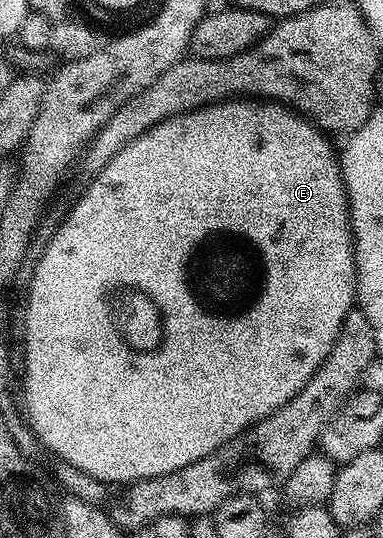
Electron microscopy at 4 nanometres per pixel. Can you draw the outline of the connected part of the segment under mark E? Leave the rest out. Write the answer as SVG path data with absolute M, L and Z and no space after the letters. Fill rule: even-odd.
M233 98L233 99L230 99L230 100L222 100L222 101L220 101L220 103L218 103L218 104L207 104L207 105L206 105L206 106L205 106L205 107L204 107L204 108L195 108L195 109L194 109L194 111L192 111L192 112L183 112L183 113L182 113L182 114L178 114L178 115L177 115L177 116L175 116L175 117L174 117L174 118L170 118L170 119L169 119L169 120L164 120L164 121L163 121L163 122L162 122L162 123L160 123L160 124L159 124L159 125L158 125L158 126L154 126L154 127L153 127L153 128L152 128L152 129L151 129L151 130L149 130L149 132L147 132L147 133L146 133L146 134L142 134L142 135L141 135L141 136L140 136L140 137L139 137L139 138L137 138L137 140L135 140L135 141L134 141L134 142L130 142L130 143L129 143L129 144L127 144L127 145L126 145L126 146L125 146L125 147L124 147L124 149L123 149L123 150L122 150L122 151L120 151L120 152L119 152L119 153L118 153L118 154L114 154L114 158L113 158L113 159L112 159L112 161L111 161L111 162L110 162L110 163L109 163L109 164L108 164L108 165L107 165L107 166L105 166L105 168L103 168L103 170L101 170L101 171L100 171L100 172L97 172L97 173L95 173L95 175L93 175L93 176L92 176L92 177L91 177L91 180L92 180L92 185L90 185L90 186L89 186L89 188L88 188L88 189L86 189L86 190L85 190L85 192L84 192L84 193L82 193L82 194L81 194L81 196L80 196L80 201L78 201L78 202L77 202L77 204L76 204L76 205L74 205L74 206L73 206L73 208L72 208L72 209L70 209L70 210L69 210L69 212L68 212L68 217L66 217L66 218L65 218L65 220L64 220L64 221L62 221L62 222L61 222L61 224L60 224L60 225L58 225L58 226L57 226L57 228L56 228L56 233L54 233L54 234L53 234L53 236L52 236L52 237L50 237L50 238L49 238L49 240L48 240L48 245L46 245L46 246L45 246L45 248L44 248L44 253L42 253L42 254L41 254L41 256L40 256L40 261L38 261L38 262L37 262L37 261L35 261L35 264L34 264L34 267L33 267L33 269L32 269L32 275L31 275L31 277L30 277L30 283L32 283L32 285L30 285L30 286L29 286L29 288L28 288L28 300L29 300L29 302L30 302L30 303L32 303L32 304L52 304L52 305L50 305L50 306L49 306L49 308L48 308L48 313L44 313L44 312L36 312L36 308L35 308L35 306L34 306L34 305L32 305L32 304L28 304L28 305L26 305L26 306L25 306L25 308L24 308L24 312L25 312L25 314L26 314L26 315L28 315L28 316L32 316L32 315L33 315L33 316L32 316L32 320L33 320L33 321L32 321L32 320L28 320L28 321L26 321L26 322L25 322L25 324L24 324L24 360L25 360L25 364L24 364L24 368L25 368L25 370L26 370L26 371L28 371L28 372L29 372L29 374L30 374L30 375L32 375L32 376L36 376L36 384L32 384L32 385L30 385L30 386L29 386L29 384L28 384L28 385L27 385L27 387L25 387L25 388L24 388L24 389L23 389L23 391L24 391L24 397L25 397L25 406L26 406L26 407L27 407L27 408L28 408L28 424L29 424L29 426L30 426L30 427L31 427L31 428L32 428L32 430L33 430L33 433L34 433L34 435L35 435L35 436L36 436L36 439L37 439L37 440L38 440L38 441L39 441L39 443L40 443L40 444L41 444L41 445L43 445L43 447L44 447L44 448L46 448L46 447L48 447L48 448L49 448L49 450L50 450L50 451L52 451L52 452L53 452L53 454L54 454L54 455L56 455L56 456L57 456L57 457L56 457L56 458L55 458L55 459L56 459L56 460L57 460L57 461L60 461L60 462L63 462L63 463L66 463L66 464L69 464L69 465L70 465L70 466L78 466L78 470L82 470L82 471L83 471L83 472L85 472L85 473L86 473L86 474L90 474L90 475L91 475L91 476L93 476L93 477L94 477L94 478L98 478L98 479L99 479L99 480L101 480L101 481L102 481L102 482L103 482L103 484L107 484L107 485L109 485L109 486L115 486L115 484L120 484L120 485L119 485L119 486L127 486L127 485L129 485L129 484L131 484L131 483L133 483L133 482L135 482L135 481L137 481L137 480L149 480L149 479L150 479L150 478L154 478L154 477L155 477L155 476L161 476L161 475L162 475L162 474L170 474L170 473L171 473L171 472L173 472L173 471L174 471L174 470L182 470L182 466L190 466L190 462L198 462L198 458L206 458L206 457L207 457L207 456L208 456L208 455L209 455L209 454L211 454L211 453L212 453L212 452L213 452L213 451L214 451L214 450L218 450L218 449L219 449L219 448L220 448L220 447L222 447L222 446L223 446L223 445L224 445L224 444L229 444L229 443L230 443L230 441L232 441L232 440L233 440L233 439L234 439L234 437L236 437L236 436L240 436L240 435L241 435L241 434L242 434L242 433L243 433L243 432L244 432L244 431L245 431L245 430L247 430L247 428L250 428L250 427L252 427L252 425L253 425L253 424L256 424L256 423L258 423L258 422L259 422L259 421L260 421L260 420L265 420L265 418L267 418L267 417L268 417L268 416L269 416L269 415L270 415L270 414L274 414L274 410L278 410L278 409L279 409L279 408L281 408L281 407L282 407L282 406L286 406L286 402L290 402L290 398L294 398L294 394L298 394L298 393L299 393L299 392L300 392L300 388L301 388L301 386L302 386L302 385L304 385L304 383L305 383L305 382L307 382L307 380L309 380L309 379L310 379L310 378L311 378L311 376L313 376L313 375L314 375L314 374L315 374L315 373L316 373L316 371L317 371L317 370L318 370L318 366L322 366L322 362L323 362L323 361L324 361L324 359L325 359L325 358L326 358L326 357L327 357L327 356L328 356L328 355L329 355L329 354L330 354L330 350L331 350L331 349L332 349L332 347L334 347L334 345L335 345L335 344L336 344L336 339L337 339L337 338L338 338L338 334L339 334L339 333L340 333L340 331L341 331L341 330L342 330L342 326L343 326L343 325L344 325L344 319L345 319L345 318L346 318L346 317L348 317L348 313L349 313L349 312L351 312L351 311L353 311L353 308L354 308L354 301L355 301L355 299L356 299L356 247L355 247L355 246L353 246L353 245L352 245L352 224L351 224L351 222L350 222L350 221L348 221L348 195L347 195L347 194L346 194L346 190L345 190L345 189L344 189L344 179L343 179L343 178L342 178L342 174L341 174L341 173L340 173L340 158L339 158L339 155L338 155L338 152L337 152L337 149L336 149L336 148L335 148L335 147L334 147L334 148L333 148L333 149L332 149L332 144L331 144L331 142L330 142L330 141L328 141L328 140L331 140L331 139L329 139L329 137L328 137L328 136L327 136L327 135L325 135L325 133L323 133L323 132L321 132L321 131L320 131L320 129L319 129L319 128L317 128L317 127L316 127L316 125L315 125L315 124L313 124L313 123L312 123L312 121L310 121L310 120L307 120L307 119L306 119L306 117L305 117L305 116L302 116L302 115L299 115L299 114L297 114L297 113L296 113L296 112L295 112L295 111L293 111L293 109L291 109L291 108L289 108L289 107L288 107L288 105L286 105L286 104L281 104L281 103L279 103L279 102L273 102L273 101L270 101L270 100L262 100L262 99L259 99L259 98ZM212 228L240 228L240 232L248 232L248 236L252 236L252 239L253 239L253 240L256 240L256 241L257 241L257 243L259 243L259 244L260 244L260 248L261 248L261 249L262 249L262 251L263 251L263 255L262 255L262 262L263 262L263 263L264 263L264 279L263 279L263 284L262 284L262 286L261 286L261 297L260 297L260 299L259 299L259 301L258 301L258 303L256 303L256 304L254 304L254 305L251 305L251 306L248 306L248 307L245 307L245 308L244 308L244 309L243 309L243 311L241 311L241 312L244 312L244 313L242 313L242 314L241 314L241 316L232 316L232 317L228 317L228 316L215 316L215 314L214 314L214 313L212 313L212 312L215 312L215 311L212 311L212 310L206 310L206 308L205 308L205 305L203 305L203 304L193 304L193 305L192 305L192 296L188 296L188 288L184 288L184 260L188 260L188 248L192 248L192 244L194 244L194 243L195 243L195 242L196 242L196 240L197 240L197 239L198 239L198 237L199 237L199 236L204 236L204 232L208 232L208 231L210 231L210 230L211 230L211 229L212 229ZM115 288L122 288L122 289L121 289L121 290L135 290L135 291L138 291L138 292L141 292L141 293L142 293L142 294L144 294L144 295L148 295L148 296L149 296L149 298L150 298L150 299L152 299L152 300L153 300L153 301L154 301L154 303L156 303L156 304L158 304L158 305L159 305L159 306L164 306L164 307L161 307L161 309L160 309L160 314L161 314L161 320L162 320L162 322L163 322L163 323L164 323L164 340L163 340L163 341L162 341L162 342L161 342L161 344L160 344L160 347L159 347L159 348L157 348L157 349L156 349L156 351L155 351L155 352L136 352L136 351L135 351L135 349L133 349L133 348L131 348L131 347L129 347L129 346L128 346L128 344L126 344L126 343L125 343L125 338L124 338L124 336L123 336L123 335L121 335L121 333L120 333L120 332L119 332L119 331L118 331L118 328L117 328L117 325L116 325L116 328L115 328L115 326L114 326L114 325L112 325L112 316L111 316L111 314L110 314L110 313L108 313L108 310L107 310L107 306L108 306L108 295L110 295L110 294L111 294L111 292L112 292L112 291L114 291L114 290L115 290ZM166 304L181 304L181 305L182 305L182 306L188 306L188 307L185 307L185 309L186 309L186 310L185 310L185 312L183 312L183 310L182 310L182 309L180 309L180 308L167 308L167 306L166 306Z

